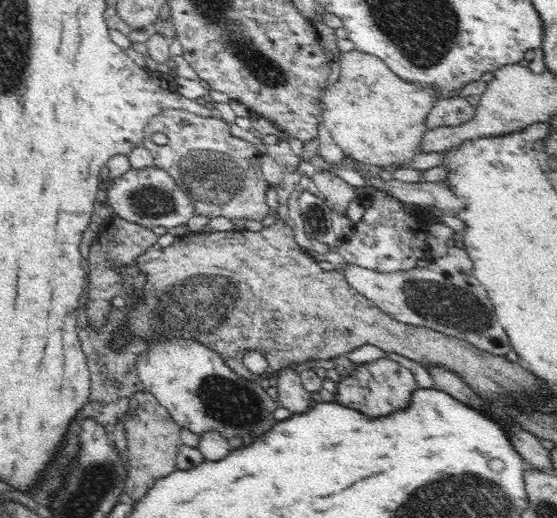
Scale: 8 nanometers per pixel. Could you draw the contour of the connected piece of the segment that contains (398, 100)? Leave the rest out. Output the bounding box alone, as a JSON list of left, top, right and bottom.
[323,49,443,169]

